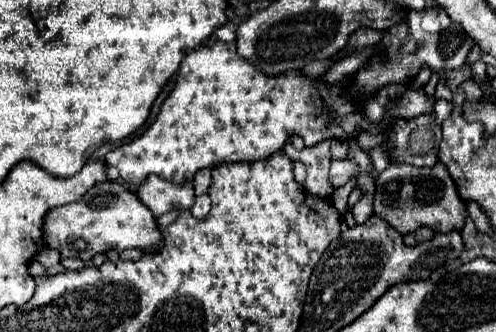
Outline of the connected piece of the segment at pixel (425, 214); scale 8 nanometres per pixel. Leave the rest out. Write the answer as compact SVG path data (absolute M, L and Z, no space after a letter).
M437 162L433 168L415 168L411 164L389 164L375 178L375 198L373 214L387 220L399 234L413 234L427 226L433 232L461 232L467 218L467 206L459 198L453 178L447 168Z

